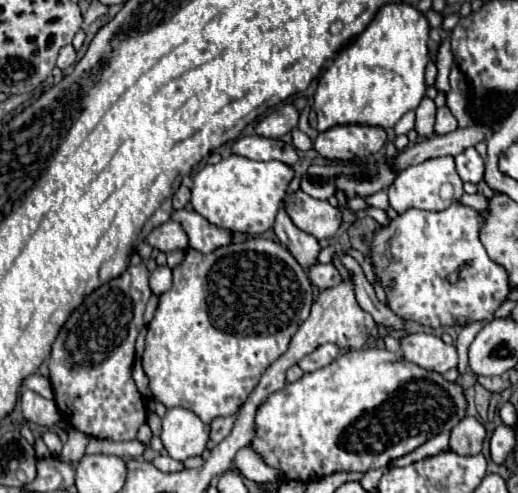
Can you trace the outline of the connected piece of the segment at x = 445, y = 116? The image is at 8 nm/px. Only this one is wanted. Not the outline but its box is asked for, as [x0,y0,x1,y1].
[434,105,458,135]

